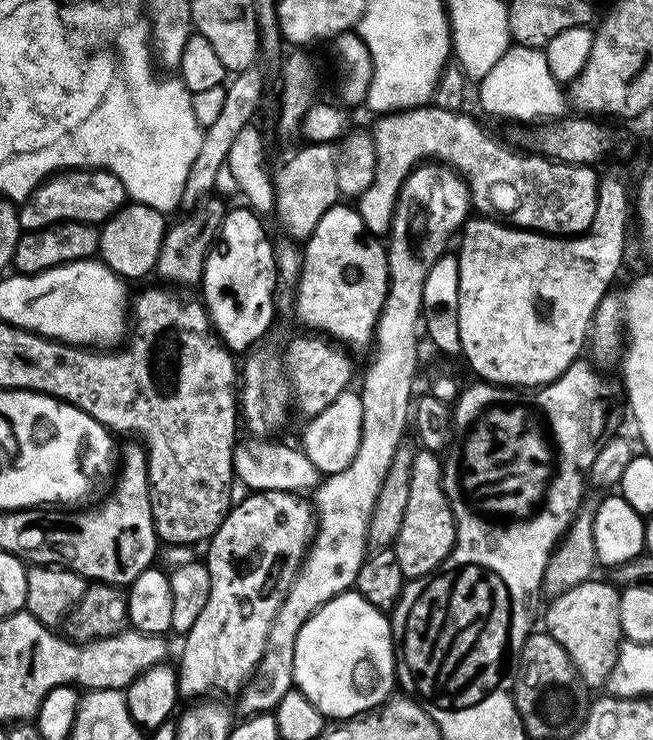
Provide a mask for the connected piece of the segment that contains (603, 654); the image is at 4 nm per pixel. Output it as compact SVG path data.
M591 578L556 599L544 612L544 624L554 642L568 651L572 665L580 673L587 689L607 685L610 677L616 672L616 655L620 652L622 633L619 620L621 589L607 579Z

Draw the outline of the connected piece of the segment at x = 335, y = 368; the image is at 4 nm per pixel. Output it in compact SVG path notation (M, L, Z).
M304 334L284 352L284 368L288 371L288 380L292 383L292 396L296 404L311 418L322 414L334 398L349 391L352 380L352 360L343 347L337 346L331 339L320 334Z

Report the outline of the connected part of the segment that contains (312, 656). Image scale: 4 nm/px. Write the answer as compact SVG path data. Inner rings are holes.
M349 590L326 602L298 630L292 642L292 679L298 691L310 698L322 715L343 722L379 708L393 695L392 684L394 688L398 680L397 655L389 617L366 602L359 592Z

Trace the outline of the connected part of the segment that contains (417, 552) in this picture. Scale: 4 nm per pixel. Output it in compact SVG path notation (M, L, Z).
M420 450L413 455L406 506L400 517L400 526L394 532L398 566L402 566L405 578L433 575L456 547L456 523L452 516L454 508L444 496L444 487L440 485L441 475L442 460L437 453Z

